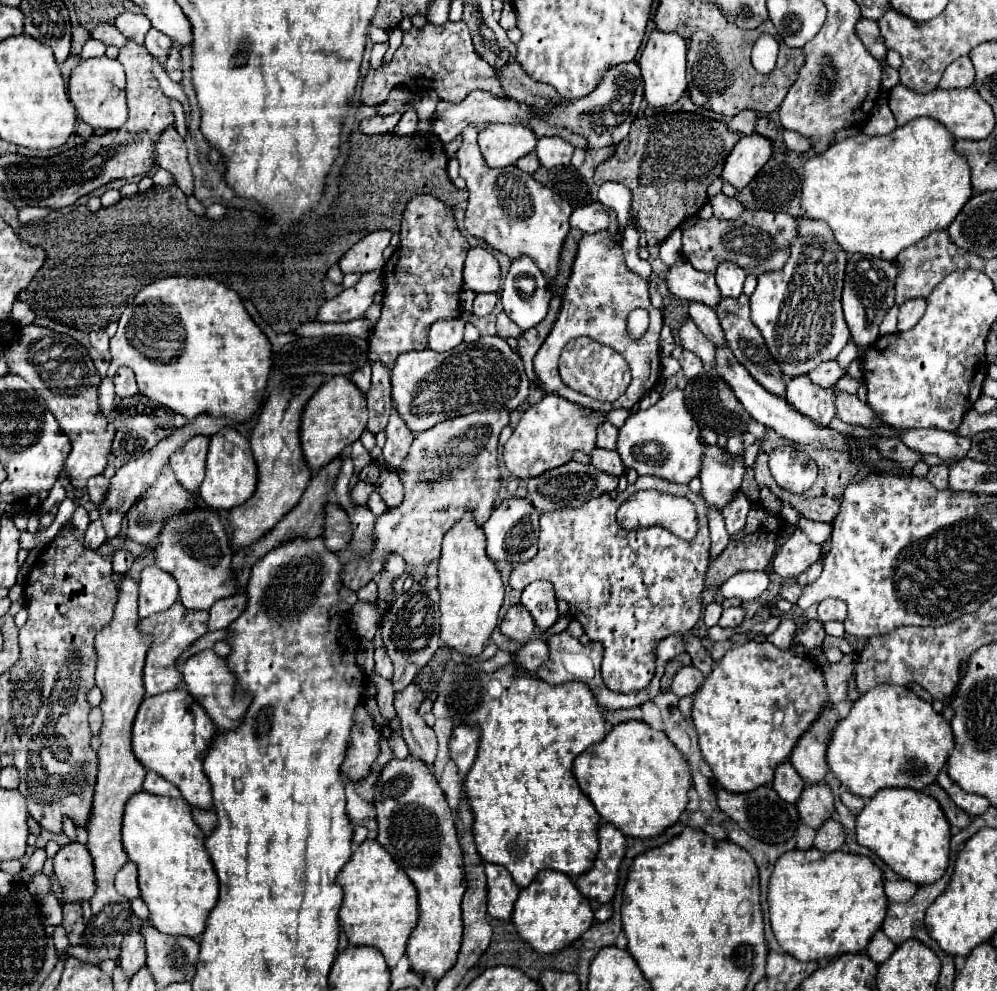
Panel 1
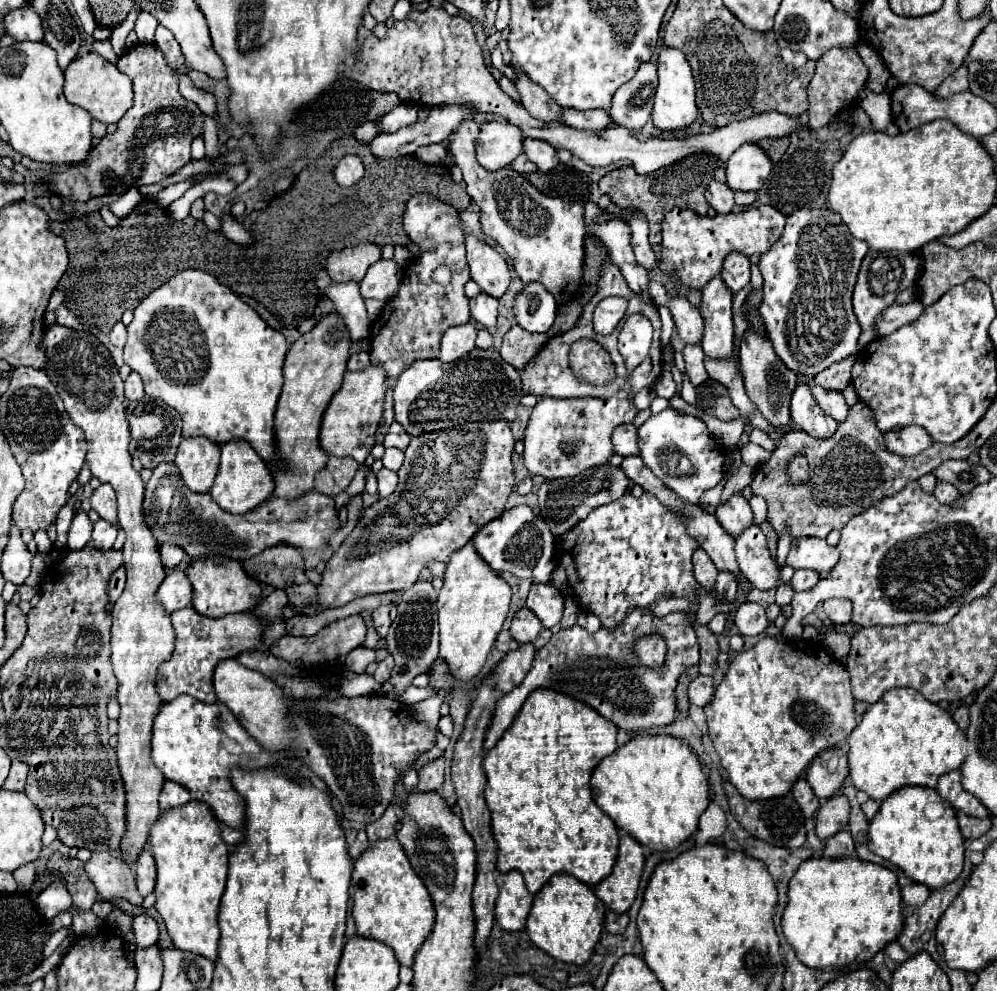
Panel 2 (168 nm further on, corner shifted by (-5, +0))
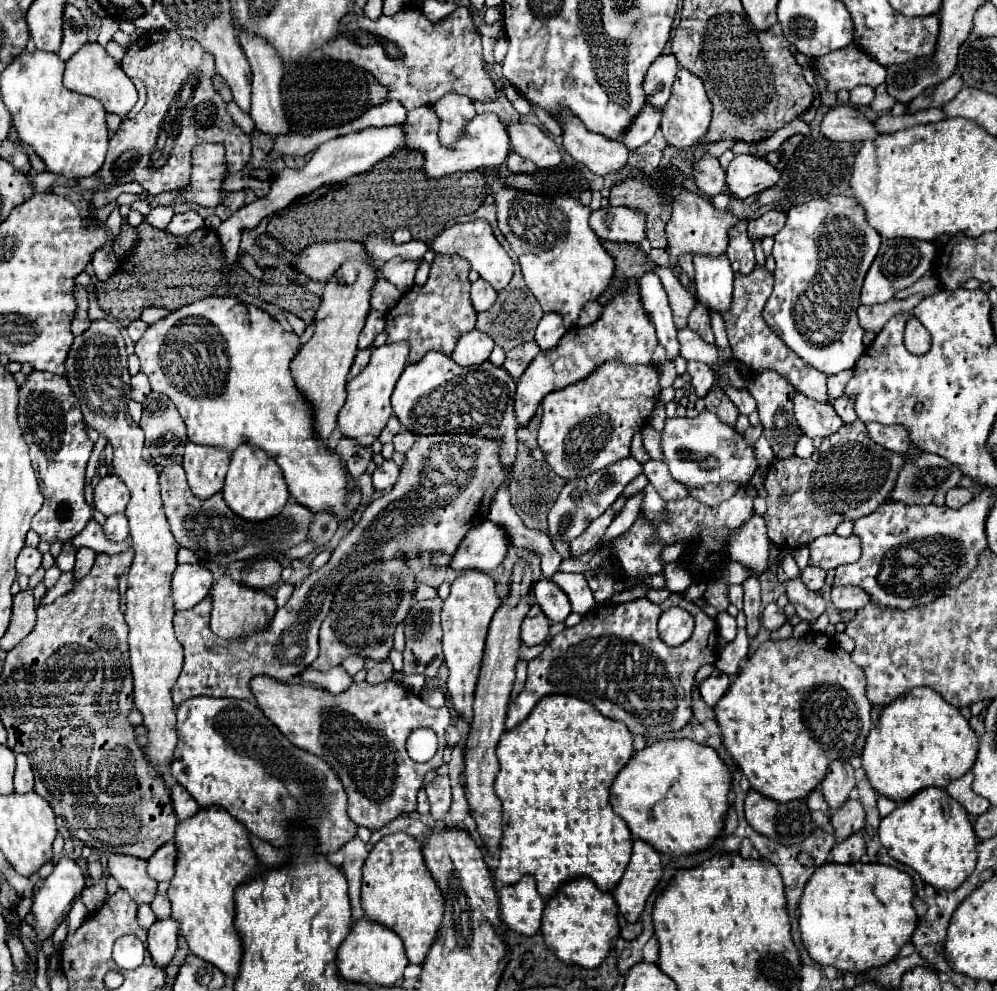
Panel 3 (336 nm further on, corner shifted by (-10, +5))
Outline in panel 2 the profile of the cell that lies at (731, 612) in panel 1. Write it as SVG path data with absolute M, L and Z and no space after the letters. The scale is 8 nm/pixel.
M741 603L735 611L735 627L739 635L759 635L767 627L765 609L757 603Z

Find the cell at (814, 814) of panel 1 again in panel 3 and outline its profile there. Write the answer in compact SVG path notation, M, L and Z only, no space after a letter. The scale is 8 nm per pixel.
M848 800L834 816L832 816L832 828L836 834L836 840L844 840L856 832L862 830L864 822L866 822L866 814L864 808L858 800Z

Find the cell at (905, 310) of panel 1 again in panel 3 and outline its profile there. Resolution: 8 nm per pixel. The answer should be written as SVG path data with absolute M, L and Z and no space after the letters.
M914 294L906 300L888 300L884 304L872 304L872 306L860 304L858 306L858 322L864 330L878 334L884 328L884 324L890 320L892 314L910 312L916 308L916 304L920 300L924 300L924 294Z

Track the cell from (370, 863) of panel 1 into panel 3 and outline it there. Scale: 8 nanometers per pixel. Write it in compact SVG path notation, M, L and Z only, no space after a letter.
M396 832L384 836L370 850L364 862L362 908L370 920L392 928L402 938L410 964L424 962L430 946L438 936L444 914L444 900L438 884L424 864L422 842L404 832Z

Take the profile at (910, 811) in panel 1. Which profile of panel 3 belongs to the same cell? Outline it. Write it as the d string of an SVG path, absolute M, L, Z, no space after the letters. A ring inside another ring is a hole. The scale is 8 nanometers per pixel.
M926 788L908 802L898 804L898 808L880 822L878 836L882 846L896 862L914 868L920 878L936 890L956 890L976 868L978 840L972 822L966 810L958 802L950 800L946 790L940 788ZM944 804L950 808L946 814Z

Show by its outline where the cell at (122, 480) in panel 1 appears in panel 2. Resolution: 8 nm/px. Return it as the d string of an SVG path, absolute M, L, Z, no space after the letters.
M101 485L95 489L91 495L91 505L101 515L101 519L117 525L117 495L111 485Z

